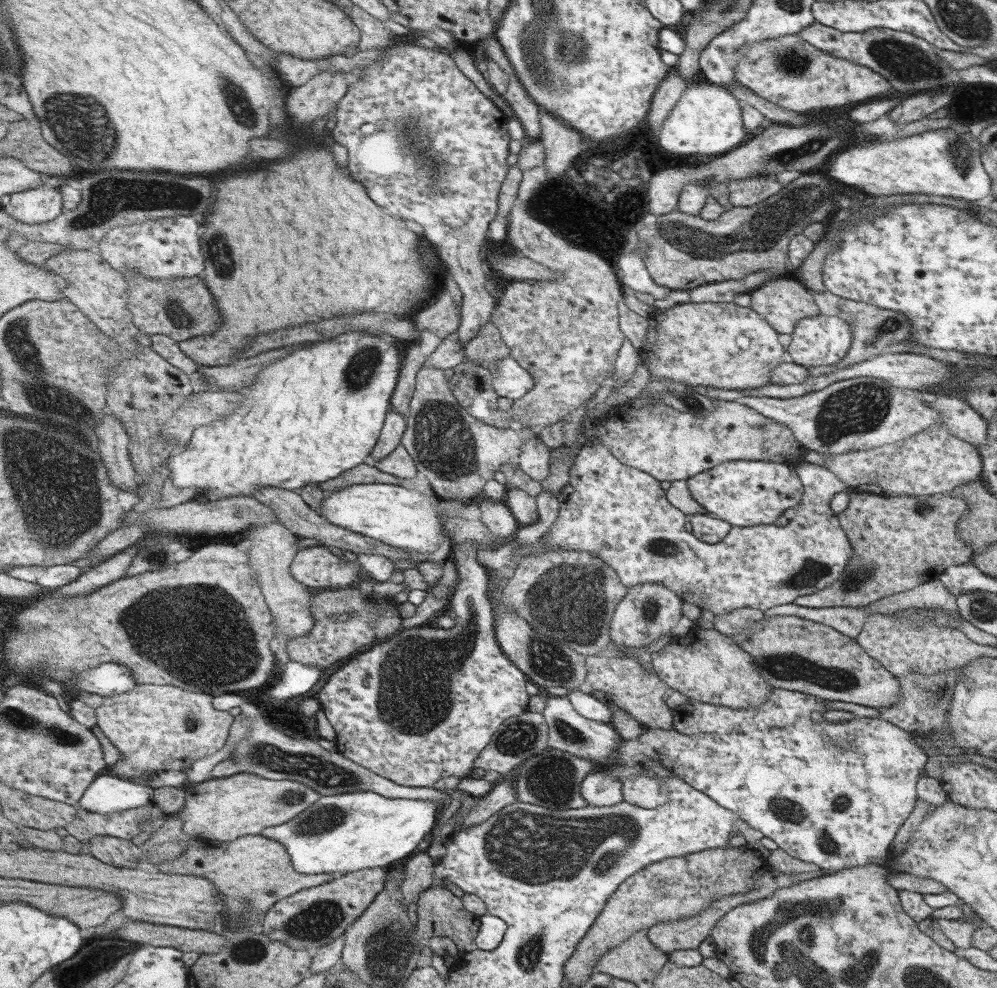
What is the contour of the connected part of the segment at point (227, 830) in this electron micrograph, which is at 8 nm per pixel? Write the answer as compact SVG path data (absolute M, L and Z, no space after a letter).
M241 772L221 780L211 778L209 782L201 782L187 792L187 806L181 812L185 818L185 834L221 842L233 842L243 836L261 836L265 828L293 822L323 798L323 794L315 788L295 780L267 780Z

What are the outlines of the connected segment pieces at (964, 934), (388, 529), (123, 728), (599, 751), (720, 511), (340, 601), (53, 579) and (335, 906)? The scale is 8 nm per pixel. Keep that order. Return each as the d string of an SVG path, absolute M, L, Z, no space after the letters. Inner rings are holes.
M959 904L961 912L963 912L963 920L945 920L945 918L933 918L937 920L939 930L955 944L955 948L971 948L971 936L975 932L975 928L979 928L977 924L981 922L981 918L977 918L977 914L973 914L973 910L965 904ZM967 918L973 918L973 922L967 922Z
M353 484L341 490L325 490L327 498L317 510L329 522L353 530L361 536L379 540L391 548L415 550L419 554L433 554L441 548L441 524L435 516L427 496L415 492L411 486L391 486L391 484Z
M137 684L131 692L127 694L117 694L117 696L105 696L101 698L101 706L97 708L97 718L99 718L99 730L105 734L105 738L115 746L119 748L119 752L123 754L123 762L119 762L119 768L111 768L111 774L115 776L123 776L123 780L127 778L141 778L141 780L147 780L143 778L143 774L147 770L151 772L161 772L161 770L185 770L189 768L193 762L201 760L203 756L209 756L209 754L215 754L215 752L221 752L227 744L229 744L229 738L231 738L231 732L233 732L233 726L235 726L235 716L231 712L221 712L215 708L215 698L211 694L205 694L205 692L187 692L187 690L181 690L179 686L155 686L155 684Z
M547 696L547 706L543 708L543 718L547 724L547 748L549 750L563 750L563 752L571 752L577 758L589 760L593 764L611 764L617 756L617 746L621 742L621 736L609 726L609 724L599 724L599 722L591 722L583 716L579 716L569 698L567 696Z
M725 460L723 464L717 464L699 476L691 476L685 482L697 504L731 526L773 524L785 508L793 508L803 496L803 484L797 472L771 460Z
M345 588L345 590L321 590L315 592L315 602L313 602L313 616L319 622L315 630L309 636L301 636L297 640L289 642L289 660L305 662L305 664L321 664L329 668L331 664L343 660L343 658L355 658L355 654L367 652L375 642L375 630L371 628L371 618L373 618L373 602L369 596L361 598L357 588ZM333 614L351 614L353 618L349 622L333 622Z
M53 566L53 568L11 568L7 570L9 576L19 578L19 580L27 580L33 584L41 584L43 588L49 590L57 590L63 586L69 586L73 582L77 582L77 578L81 578L85 570L77 568L77 566Z
M363 868L359 872L347 872L335 876L333 882L323 886L305 888L285 900L279 900L263 918L261 930L269 934L273 940L285 942L291 948L309 948L319 950L327 944L333 944L337 938L345 936L349 926L359 920L359 916L367 910L371 902L385 890L389 870L385 868Z

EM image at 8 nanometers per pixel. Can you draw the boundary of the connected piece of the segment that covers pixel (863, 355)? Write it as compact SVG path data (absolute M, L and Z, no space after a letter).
M839 298L839 318L845 318L853 330L851 348L849 348L847 356L843 356L843 360L839 360L839 364L837 364L839 370L845 366L851 366L851 364L871 360L881 354L883 346L887 346L891 342L899 342L899 340L909 340L913 336L913 320L905 312L887 310L887 308L879 308L879 306L857 302L857 300Z

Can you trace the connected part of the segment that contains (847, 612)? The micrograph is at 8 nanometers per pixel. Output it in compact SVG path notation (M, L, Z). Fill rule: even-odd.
M781 604L775 608L769 608L765 612L765 618L771 616L795 616L795 618L803 618L815 624L823 624L831 630L837 630L843 636L849 638L857 638L857 634L861 632L863 620L865 620L865 608L805 608L805 606L797 606L797 604Z

